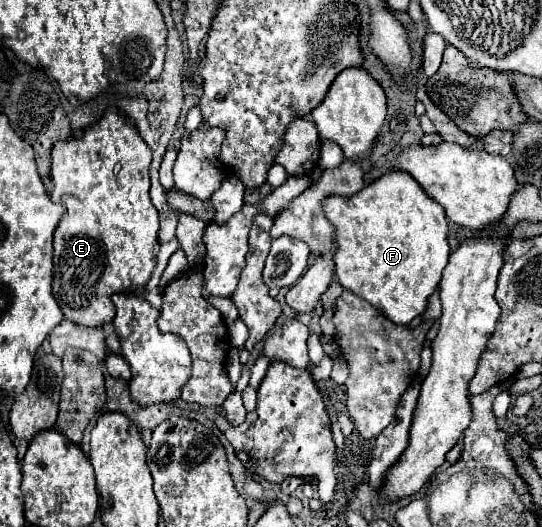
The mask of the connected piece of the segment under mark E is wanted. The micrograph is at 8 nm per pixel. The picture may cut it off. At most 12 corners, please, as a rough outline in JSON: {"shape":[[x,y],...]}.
{"shape":[[116,108],[52,146],[54,290],[102,328],[158,254],[150,148]]}

